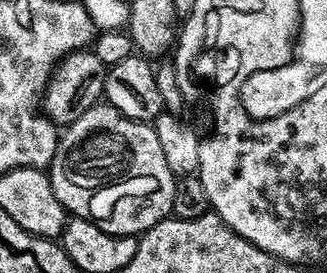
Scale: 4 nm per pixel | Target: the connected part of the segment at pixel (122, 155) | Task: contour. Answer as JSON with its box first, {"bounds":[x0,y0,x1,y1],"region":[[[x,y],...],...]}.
{"bounds":[48,105,176,235],"region":[[[94,105],[84,111],[80,119],[65,126],[48,172],[52,191],[56,191],[56,199],[60,199],[67,214],[88,219],[112,235],[141,235],[157,221],[165,221],[171,216],[172,191],[176,178],[164,159],[164,151],[160,147],[160,139],[156,139],[153,124],[128,119],[111,105]]]}

